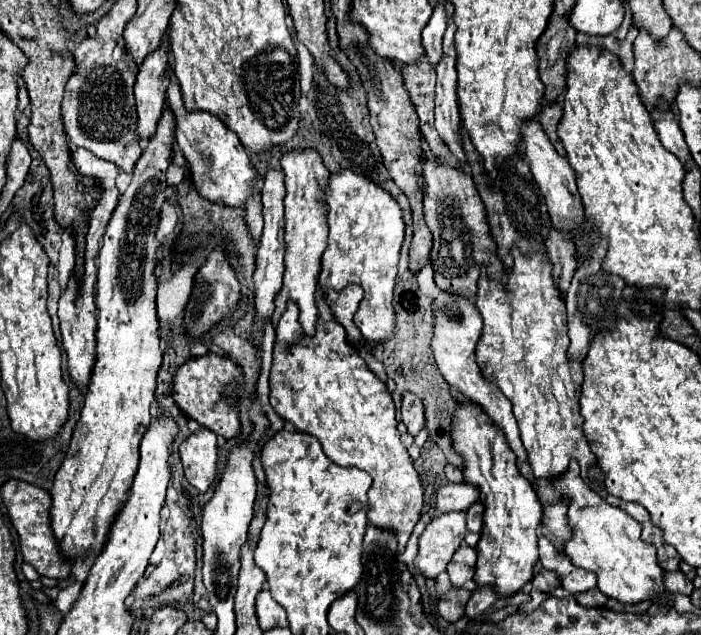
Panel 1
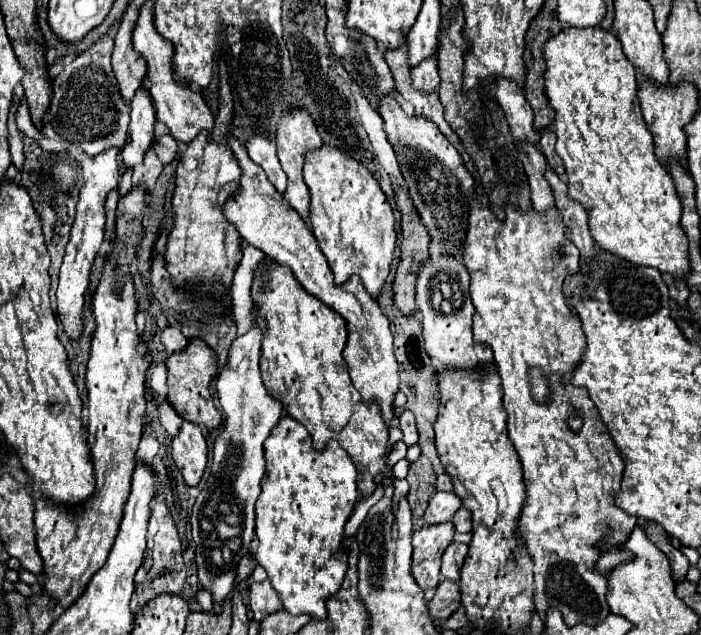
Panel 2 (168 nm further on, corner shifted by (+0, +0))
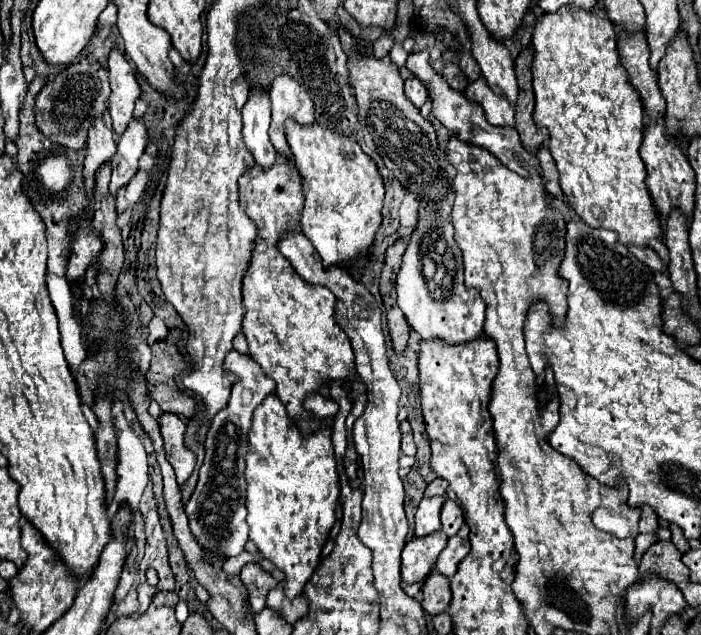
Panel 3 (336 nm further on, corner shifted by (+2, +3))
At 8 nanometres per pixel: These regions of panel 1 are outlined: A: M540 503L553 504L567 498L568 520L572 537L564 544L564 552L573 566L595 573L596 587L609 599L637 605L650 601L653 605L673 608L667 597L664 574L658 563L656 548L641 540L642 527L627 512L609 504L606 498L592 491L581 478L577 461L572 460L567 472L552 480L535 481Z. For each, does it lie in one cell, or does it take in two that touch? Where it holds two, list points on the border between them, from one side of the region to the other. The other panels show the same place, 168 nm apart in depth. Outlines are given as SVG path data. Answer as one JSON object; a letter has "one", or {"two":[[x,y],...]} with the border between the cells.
{"A":"one"}

